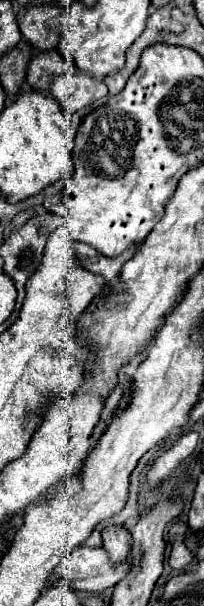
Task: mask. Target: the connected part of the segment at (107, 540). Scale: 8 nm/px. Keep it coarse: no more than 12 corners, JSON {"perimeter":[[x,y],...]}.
{"perimeter":[[124,528],[104,530],[104,548],[114,564],[126,562],[132,548]]}

